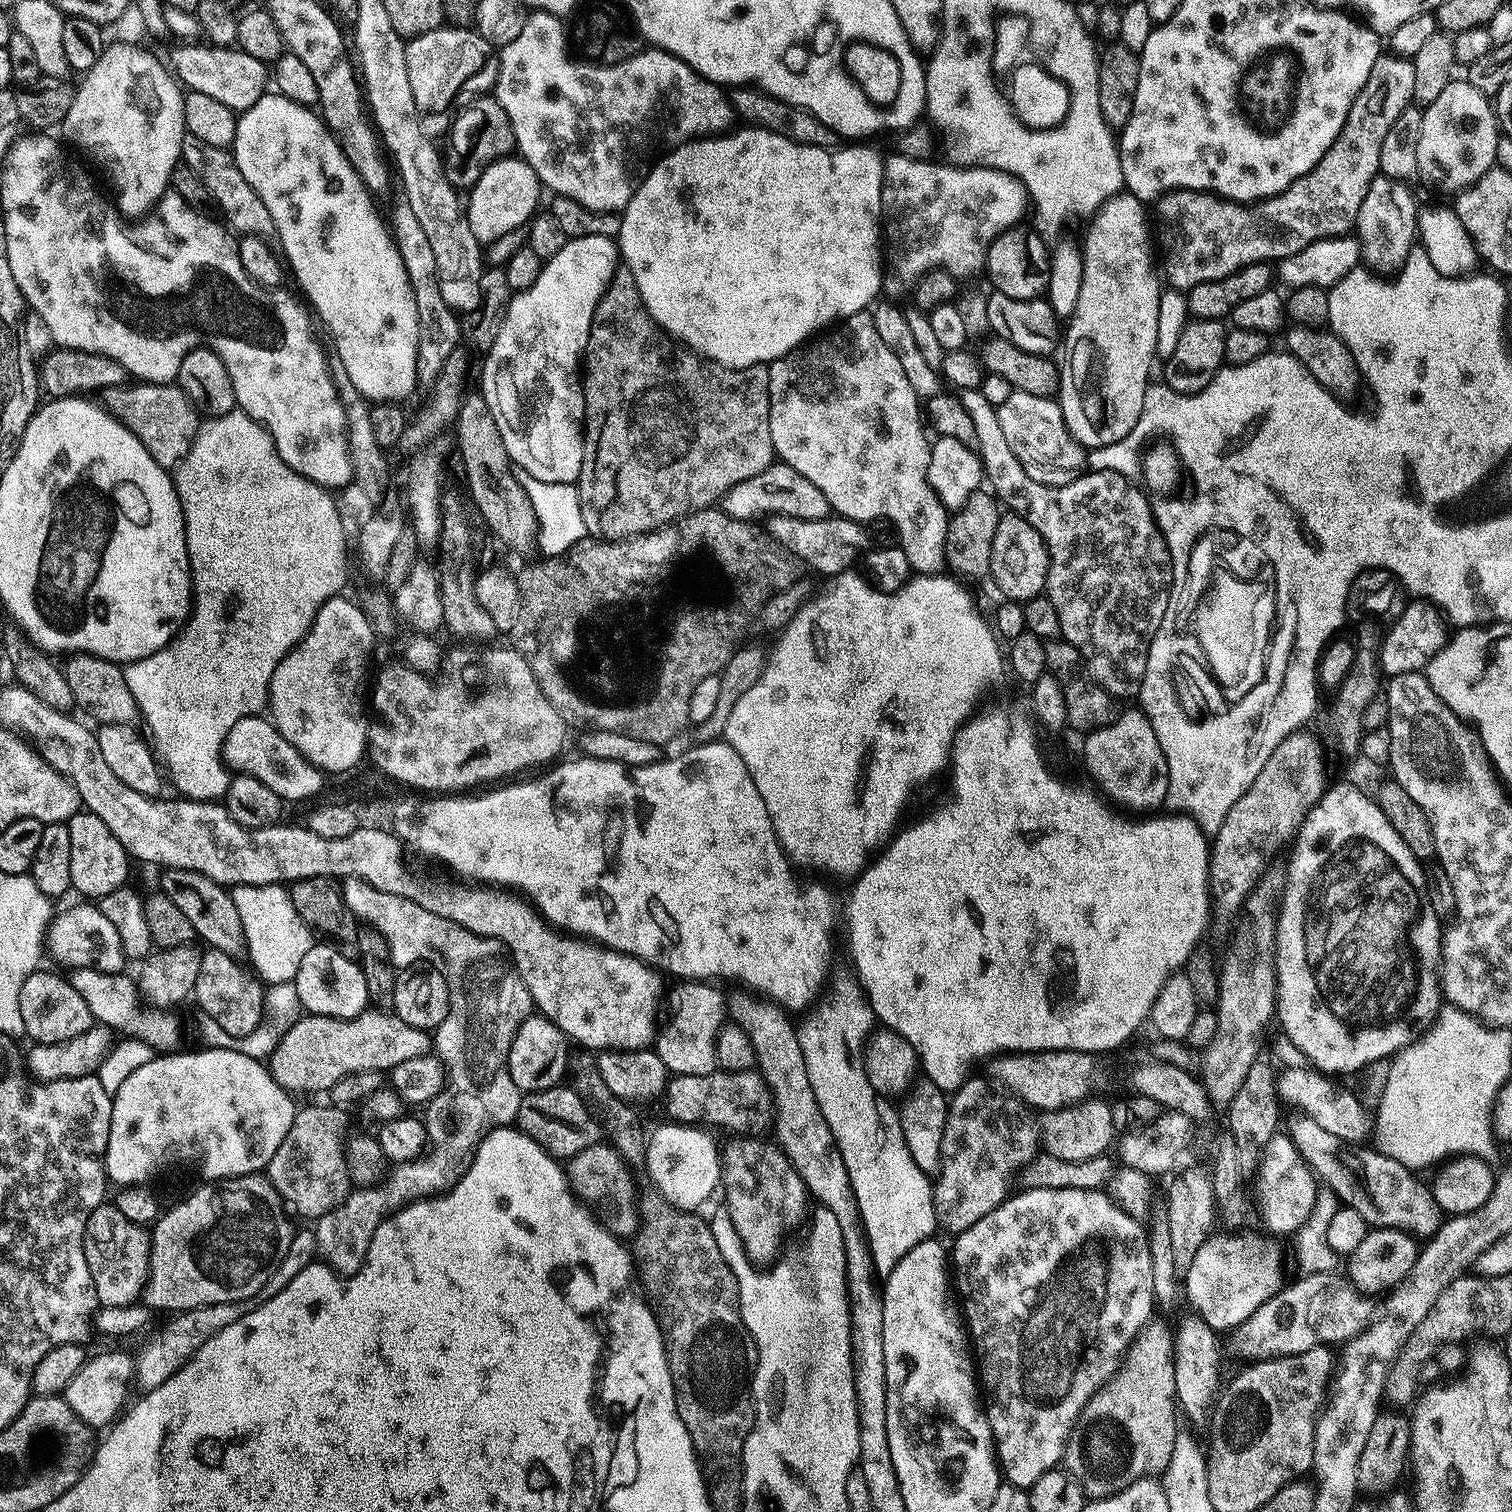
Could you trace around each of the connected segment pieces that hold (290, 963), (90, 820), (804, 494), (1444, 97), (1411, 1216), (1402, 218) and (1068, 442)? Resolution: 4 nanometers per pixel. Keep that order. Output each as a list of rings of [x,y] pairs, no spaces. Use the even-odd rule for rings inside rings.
[[[268,884],[268,892],[264,892],[264,896],[268,896],[272,904],[284,904],[284,912],[288,912],[288,916],[243,916],[242,930],[247,959],[252,959],[251,967],[257,977],[268,975],[271,983],[295,981],[302,958],[306,958],[306,950],[310,950],[314,943],[312,932],[308,929],[311,927],[298,914],[298,910],[294,910],[292,893],[287,887]]]
[[[81,810],[66,821],[70,830],[70,882],[75,891],[80,891],[84,898],[99,898],[118,890],[129,883],[128,851],[110,834],[110,826],[98,818],[98,814]]]
[[[774,462],[765,472],[754,478],[735,484],[722,500],[723,511],[741,518],[756,518],[759,512],[780,516],[798,517],[803,520],[817,520],[831,513],[829,500],[818,486],[798,474],[793,467],[783,462]]]
[[[1453,78],[1422,111],[1422,134],[1418,134],[1418,170],[1423,183],[1433,184],[1444,192],[1459,193],[1472,187],[1482,174],[1486,174],[1497,163],[1496,151],[1502,139],[1501,129],[1498,127],[1496,110],[1493,101],[1474,90],[1472,83],[1466,78]]]
[[[1364,1147],[1368,1148],[1362,1149],[1356,1156],[1355,1171],[1359,1186],[1357,1201],[1368,1215],[1369,1227],[1398,1229],[1418,1238],[1434,1236],[1440,1225],[1440,1209],[1431,1187],[1425,1181],[1420,1182],[1416,1178],[1417,1173],[1402,1166],[1402,1162],[1377,1152],[1375,1147]]]
[[[1378,174],[1370,182],[1370,190],[1366,190],[1366,198],[1362,198],[1362,206],[1358,209],[1354,235],[1360,242],[1360,259],[1377,274],[1399,272],[1417,243],[1418,203],[1408,188],[1411,187],[1405,181]]]
[[[1014,390],[999,401],[996,413],[998,423],[1002,425],[1002,434],[1006,434],[1017,463],[1036,482],[1053,486],[1068,484],[1085,471],[1086,448],[1067,428],[1067,418],[1060,408],[1059,399]]]

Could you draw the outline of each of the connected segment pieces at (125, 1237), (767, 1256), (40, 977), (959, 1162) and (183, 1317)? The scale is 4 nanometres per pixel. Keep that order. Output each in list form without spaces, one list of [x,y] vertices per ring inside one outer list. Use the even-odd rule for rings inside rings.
[[[105,1202],[92,1212],[92,1217],[88,1219],[88,1234],[84,1238],[84,1253],[103,1307],[126,1307],[143,1297],[144,1288],[148,1284],[148,1267],[152,1254],[152,1236],[147,1231],[149,1229],[145,1225],[131,1221],[122,1210],[116,1208],[115,1203]]]
[[[756,1138],[732,1139],[722,1148],[722,1192],[724,1188],[728,1220],[732,1223],[729,1225],[731,1231],[738,1234],[753,1265],[768,1266],[777,1259],[775,1256],[784,1244],[784,1235],[803,1222],[810,1193],[791,1160],[781,1158],[771,1164],[768,1160],[760,1160],[764,1148]]]
[[[37,970],[22,982],[22,990],[18,994],[18,1010],[22,1014],[23,1031],[28,1031],[28,1036],[36,1044],[53,1044],[54,1042],[70,1042],[70,1038],[78,1038],[78,1034],[86,1034],[86,1030],[94,1027],[90,1014],[90,1006],[86,1006],[86,998],[74,990],[71,979],[67,975],[59,976],[56,972]]]
[[[969,1078],[951,1093],[948,1101],[948,1117],[946,1130],[942,1134],[942,1154],[937,1182],[933,1183],[930,1195],[934,1198],[937,1227],[942,1231],[957,1236],[974,1226],[980,1218],[984,1218],[992,1209],[1007,1199],[1010,1180],[1020,1169],[1037,1155],[1042,1144],[1041,1129],[1038,1120],[1032,1116],[1033,1109],[1023,1100],[1003,1091],[995,1092],[984,1080]]]
[[[299,1250],[293,1251],[283,1264],[276,1269],[276,1272],[268,1279],[266,1286],[262,1286],[259,1296],[252,1296],[249,1300],[235,1300],[225,1304],[211,1304],[210,1306],[198,1306],[189,1312],[181,1312],[171,1317],[169,1324],[161,1332],[156,1332],[144,1344],[144,1349],[134,1360],[134,1380],[137,1385],[141,1384],[141,1389],[151,1390],[156,1388],[166,1378],[170,1378],[178,1369],[187,1364],[188,1360],[196,1353],[202,1345],[218,1330],[230,1326],[230,1322],[238,1322],[248,1312],[252,1312],[260,1305],[261,1300],[274,1298],[285,1286],[296,1277],[297,1272],[304,1267],[306,1257]]]

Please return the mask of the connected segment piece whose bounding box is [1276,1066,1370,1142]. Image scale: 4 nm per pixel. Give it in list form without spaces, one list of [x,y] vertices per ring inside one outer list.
[[[1315,1067],[1288,1068],[1276,1077],[1276,1095],[1285,1105],[1300,1108],[1303,1115],[1314,1118],[1322,1130],[1334,1134],[1338,1142],[1344,1140],[1364,1140],[1370,1136],[1370,1112],[1364,1109],[1364,1104],[1348,1088],[1335,1084],[1331,1075],[1325,1074]]]

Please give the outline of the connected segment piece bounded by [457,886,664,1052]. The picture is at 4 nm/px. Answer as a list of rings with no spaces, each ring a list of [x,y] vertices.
[[[472,886],[472,896],[460,892],[460,900],[464,900],[464,908],[459,908],[464,916],[457,922],[480,937],[495,938],[512,951],[531,1003],[536,1003],[569,1041],[618,1052],[638,1052],[655,1041],[656,1007],[664,984],[653,965],[600,942],[575,940],[575,935],[555,932],[527,899],[522,904],[516,904],[516,898],[504,900],[504,896],[496,900],[496,896],[488,896],[488,886]]]

